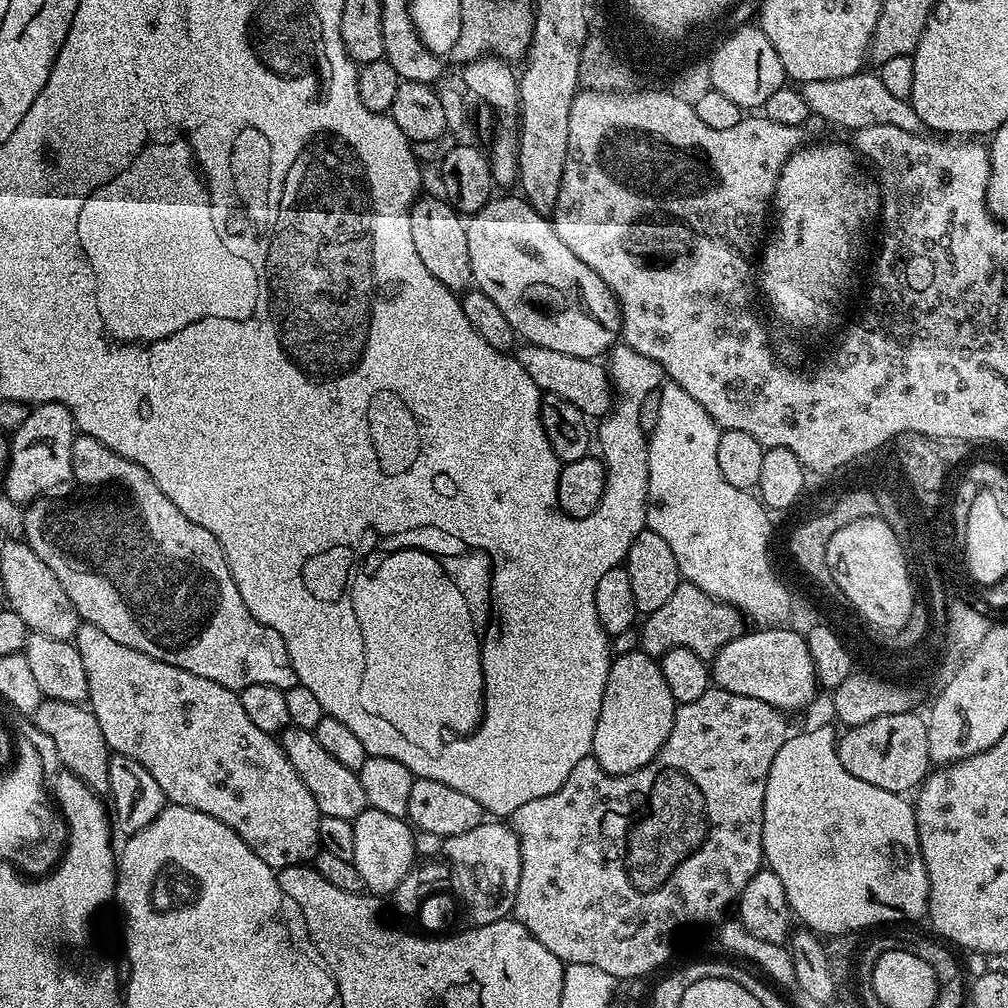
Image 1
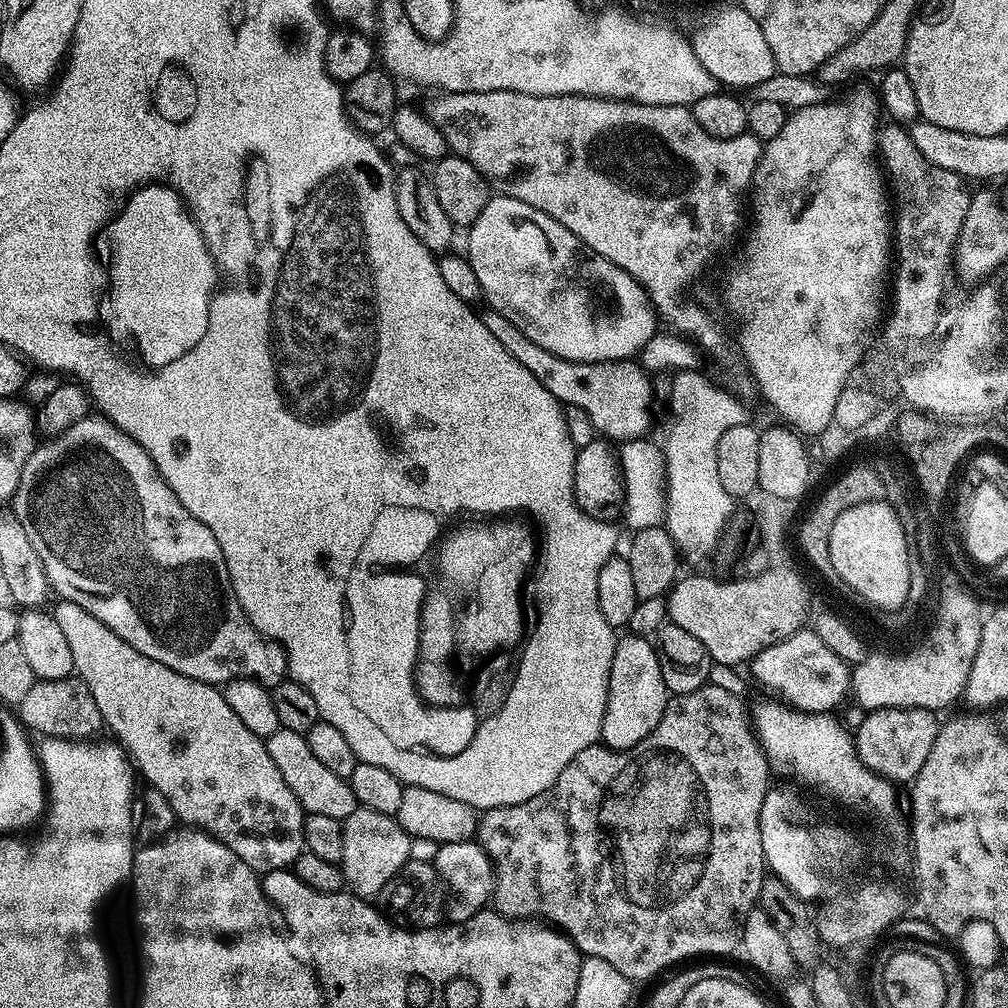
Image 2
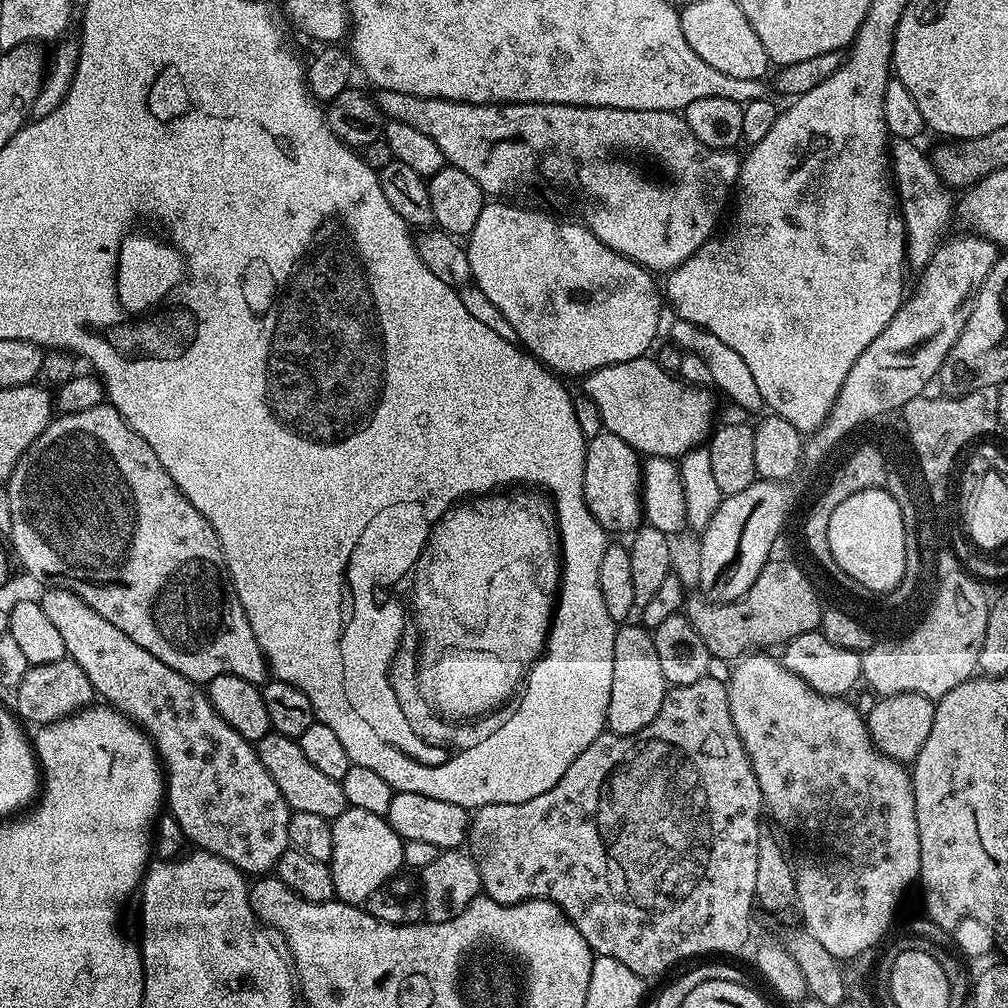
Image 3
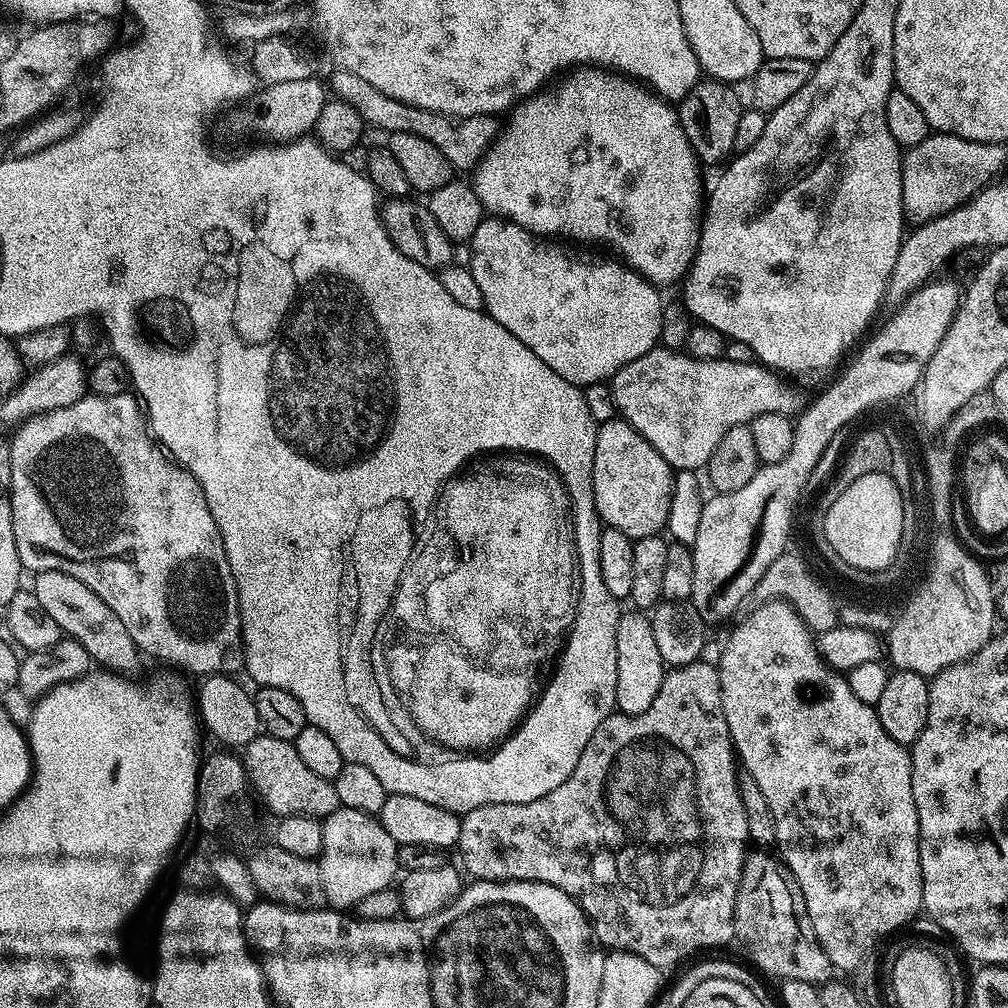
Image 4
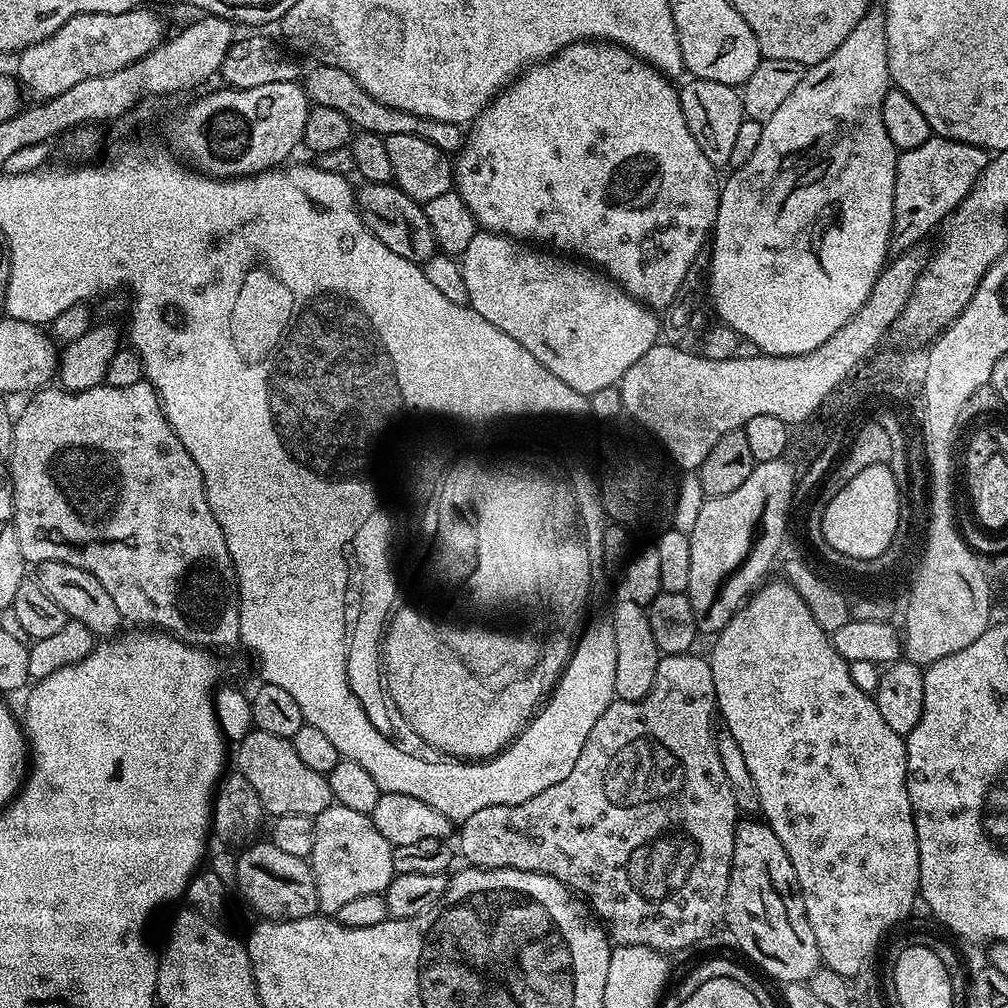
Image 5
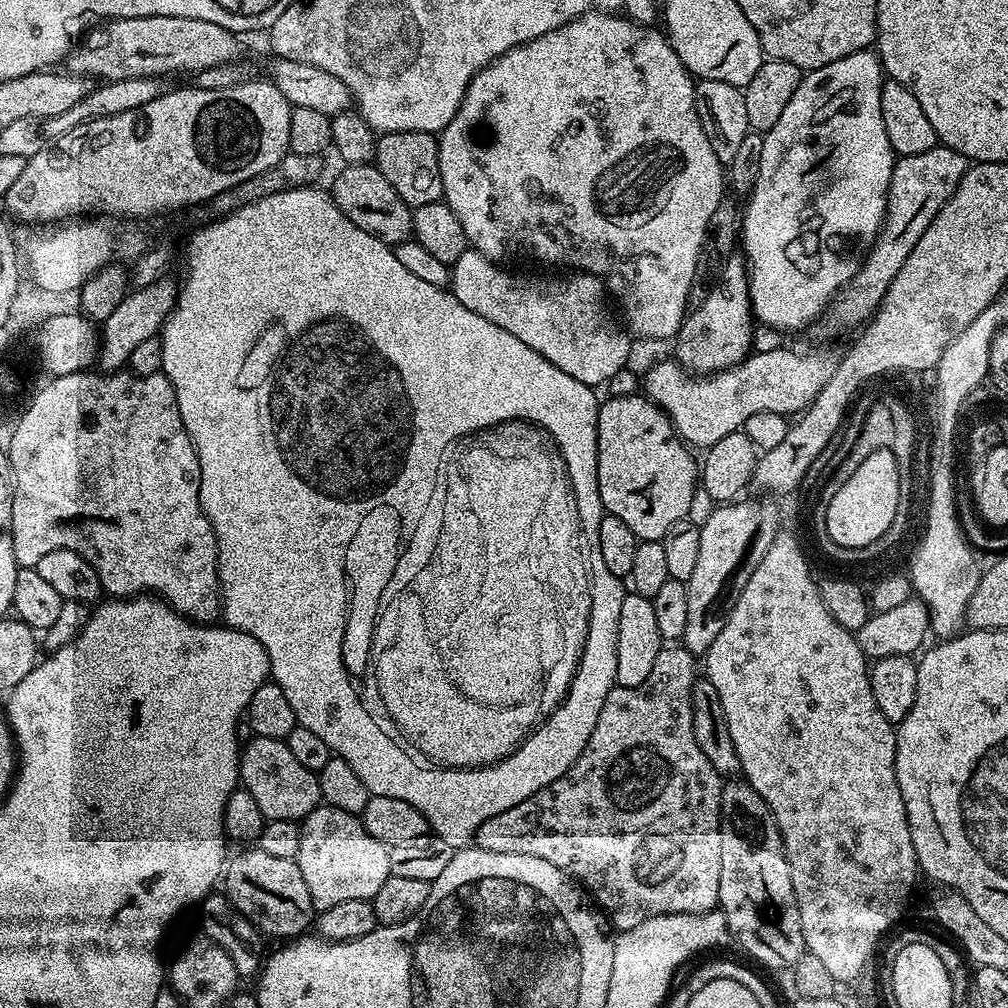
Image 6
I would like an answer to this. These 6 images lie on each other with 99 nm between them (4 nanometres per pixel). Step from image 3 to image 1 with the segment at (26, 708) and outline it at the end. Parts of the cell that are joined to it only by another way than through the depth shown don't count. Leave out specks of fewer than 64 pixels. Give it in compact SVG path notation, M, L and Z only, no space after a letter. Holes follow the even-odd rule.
M44 698L34 713L36 728L42 735L48 736L50 743L56 747L63 767L88 785L93 792L104 794L109 791L108 763L110 749L102 734L102 726L98 726L98 718L91 707L74 702L58 702Z

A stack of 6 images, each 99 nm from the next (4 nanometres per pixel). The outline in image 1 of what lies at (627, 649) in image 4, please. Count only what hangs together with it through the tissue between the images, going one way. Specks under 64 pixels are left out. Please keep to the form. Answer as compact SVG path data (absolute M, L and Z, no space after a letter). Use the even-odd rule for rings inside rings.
M639 650L615 657L608 668L606 690L602 694L602 714L598 714L598 726L594 726L591 759L596 760L598 766L611 776L630 774L646 766L646 762L656 757L666 738L670 738L677 707L675 698L670 694L670 686L666 686L666 678L662 678L657 657Z

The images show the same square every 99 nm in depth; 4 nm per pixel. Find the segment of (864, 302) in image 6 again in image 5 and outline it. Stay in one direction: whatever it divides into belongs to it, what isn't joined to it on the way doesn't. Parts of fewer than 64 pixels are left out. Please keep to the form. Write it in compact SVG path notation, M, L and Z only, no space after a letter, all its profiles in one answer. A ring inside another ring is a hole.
M935 134L922 142L922 146L900 152L896 157L891 251L902 253L919 245L923 236L930 235L932 231L935 233L953 210L968 197L976 185L976 179L986 170L989 159L989 153L983 148L947 140Z

